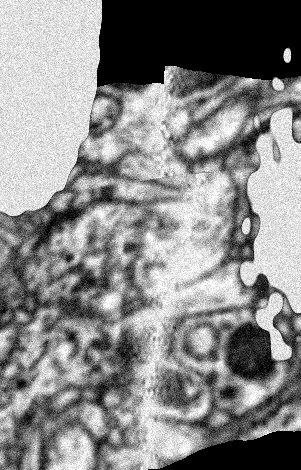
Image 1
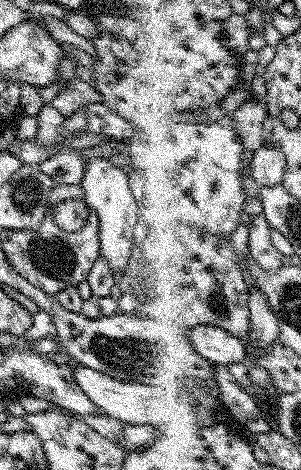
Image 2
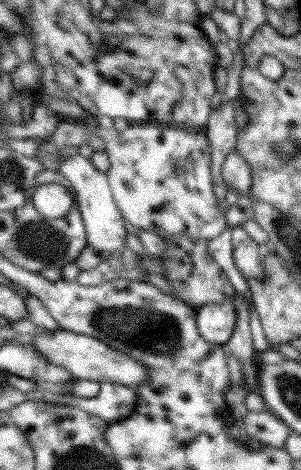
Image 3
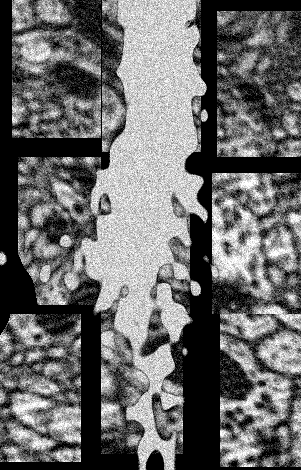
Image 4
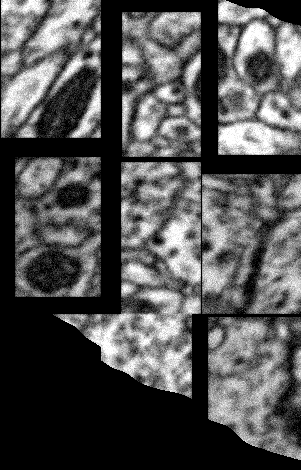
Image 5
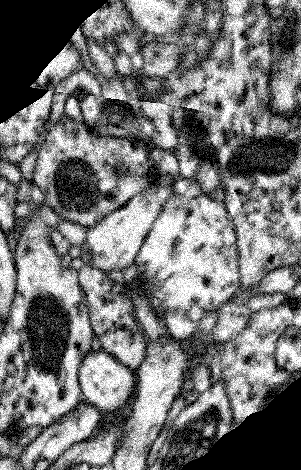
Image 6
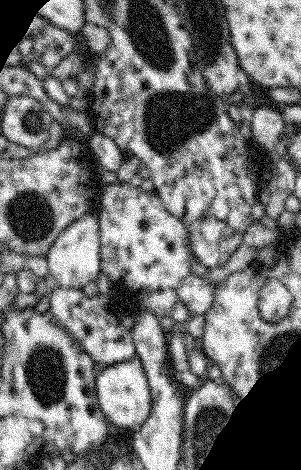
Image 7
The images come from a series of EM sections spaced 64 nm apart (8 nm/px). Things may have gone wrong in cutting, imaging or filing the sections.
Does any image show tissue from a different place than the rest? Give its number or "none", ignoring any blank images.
none

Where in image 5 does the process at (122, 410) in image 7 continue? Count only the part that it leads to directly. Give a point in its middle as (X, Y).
(38, 175)

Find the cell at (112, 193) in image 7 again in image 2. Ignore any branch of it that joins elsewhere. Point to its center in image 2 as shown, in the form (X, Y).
(177, 170)

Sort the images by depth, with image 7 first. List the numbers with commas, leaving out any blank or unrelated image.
7, 4, 6, 1, 3, 2, 5

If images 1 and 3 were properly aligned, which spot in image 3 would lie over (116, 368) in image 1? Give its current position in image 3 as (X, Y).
(47, 106)

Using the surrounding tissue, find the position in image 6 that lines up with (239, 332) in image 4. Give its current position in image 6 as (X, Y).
(99, 333)

